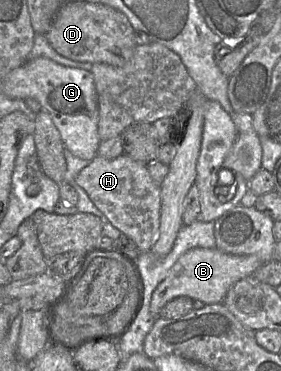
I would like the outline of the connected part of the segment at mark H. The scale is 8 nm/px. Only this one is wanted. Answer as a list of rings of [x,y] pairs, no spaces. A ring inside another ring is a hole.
[[[125,154],[108,160],[96,155],[75,178],[94,205],[121,234],[132,239],[139,252],[150,251],[158,239],[161,215],[161,189],[149,175],[147,165]]]

